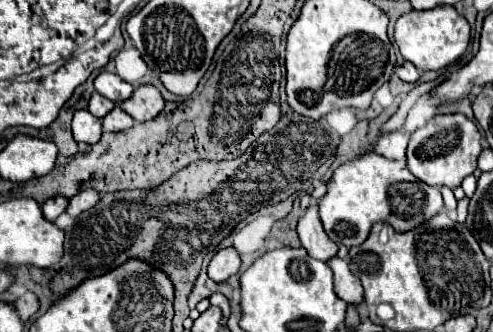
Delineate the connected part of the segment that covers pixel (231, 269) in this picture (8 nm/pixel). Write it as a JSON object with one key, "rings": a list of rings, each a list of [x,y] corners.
{"rings":[[[223,248],[219,250],[211,262],[209,262],[209,278],[213,282],[225,282],[227,278],[231,278],[233,274],[239,272],[241,260],[235,248]]]}

